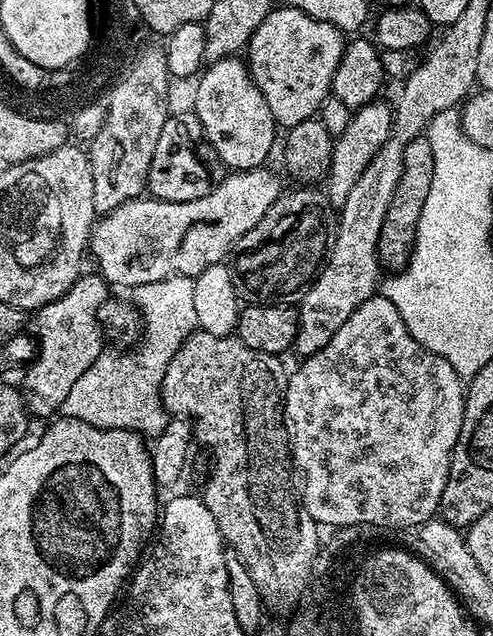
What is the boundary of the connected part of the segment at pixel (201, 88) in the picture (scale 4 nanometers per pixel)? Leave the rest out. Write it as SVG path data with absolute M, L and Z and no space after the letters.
M227 56L218 62L208 64L199 73L196 84L196 105L194 111L204 127L204 136L212 145L212 150L220 160L221 165L228 170L247 170L259 168L264 160L272 152L272 147L277 147L278 125L274 114L270 114L270 106L266 106L266 98L262 98L262 90L254 82L254 78L248 72L248 65L243 59L236 56Z

